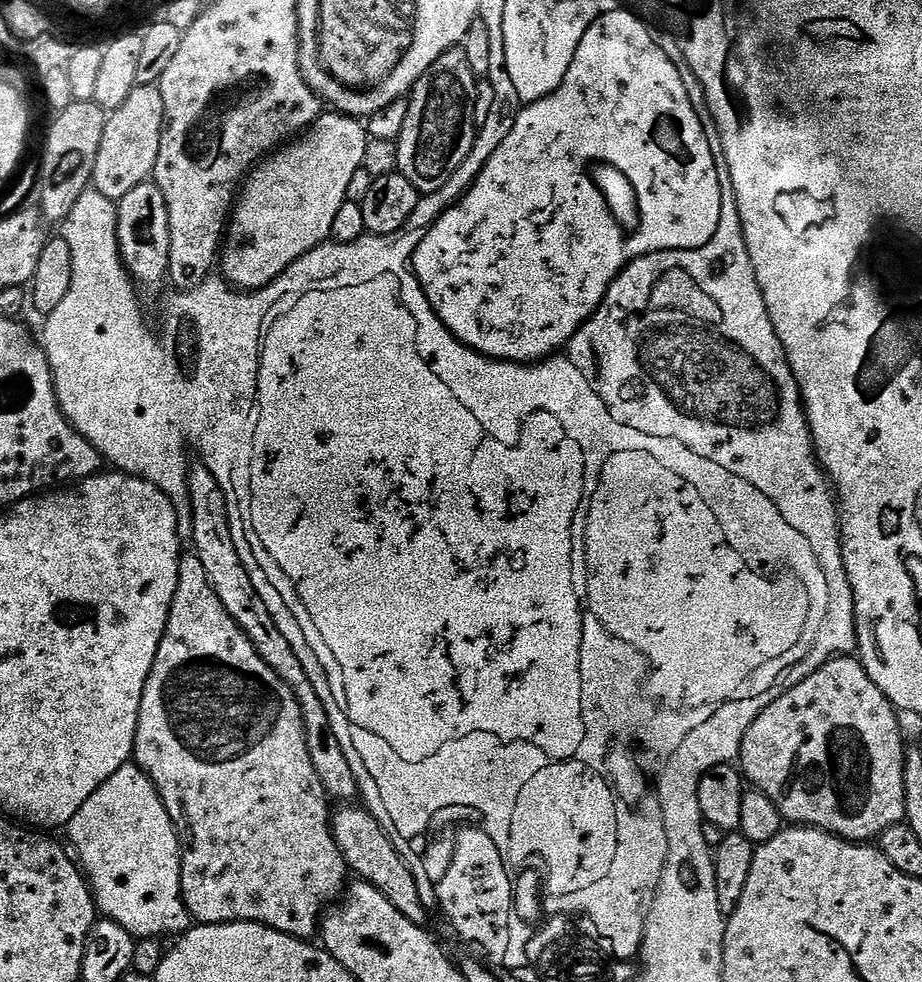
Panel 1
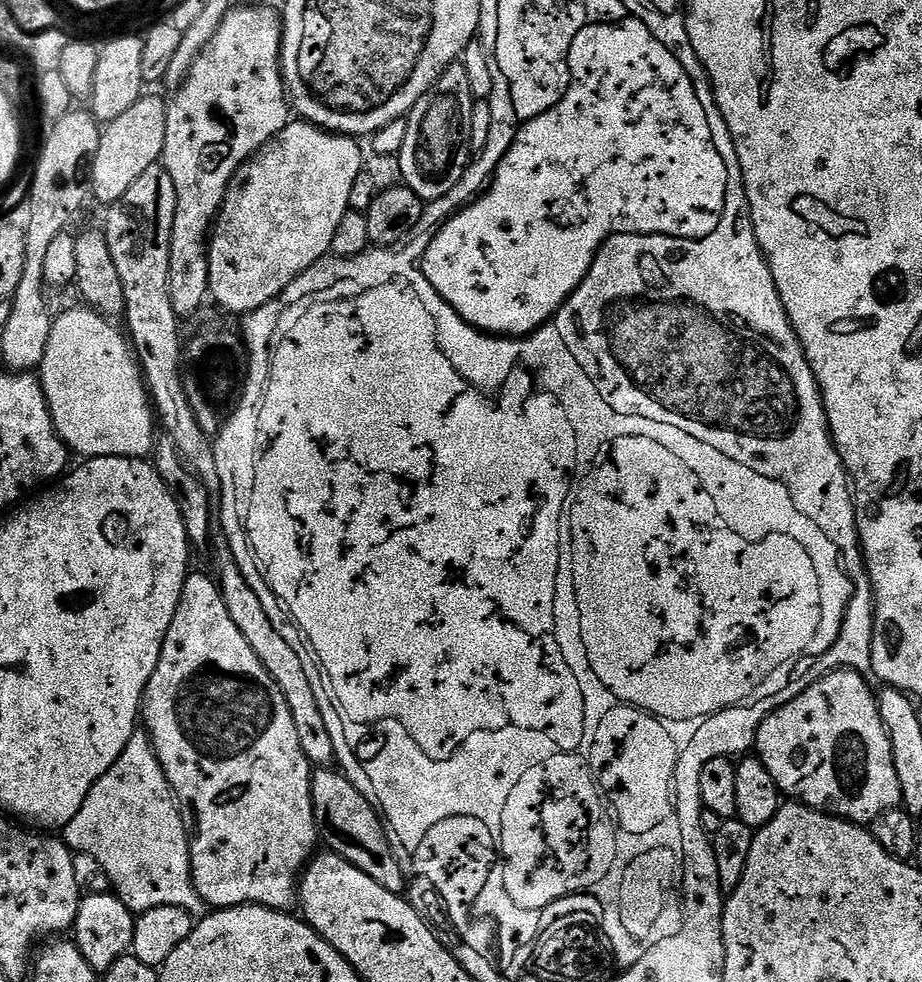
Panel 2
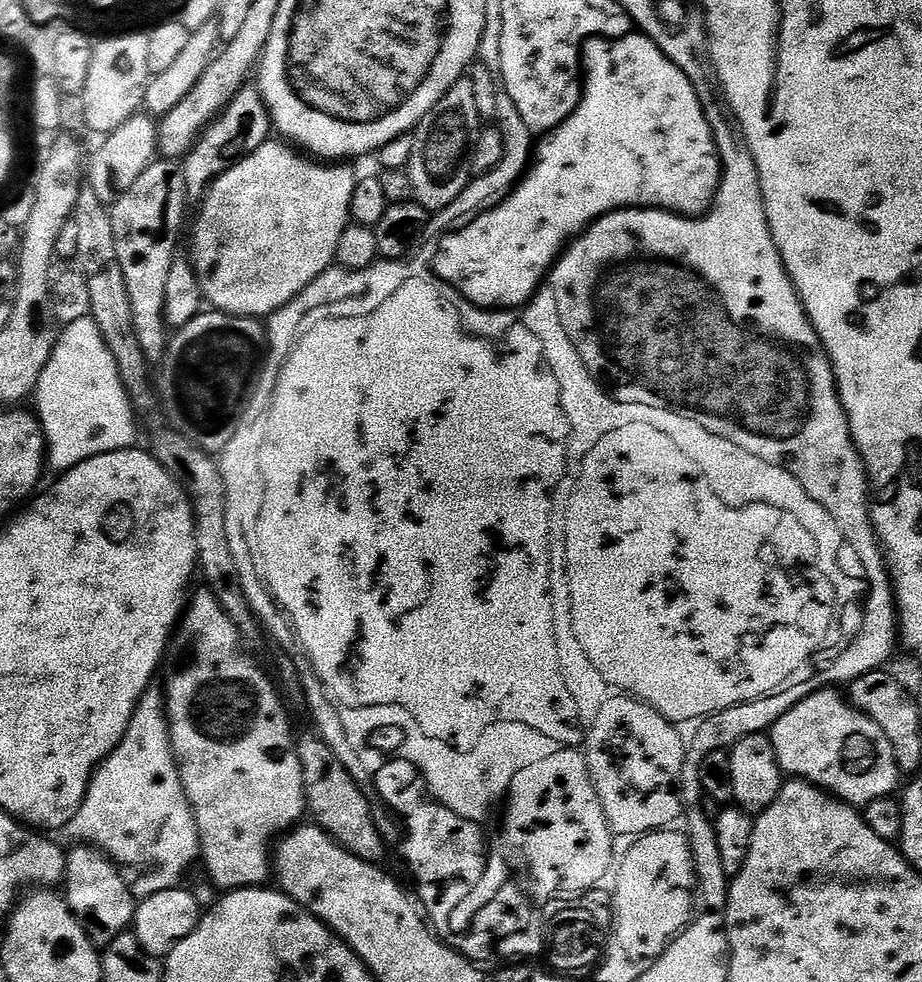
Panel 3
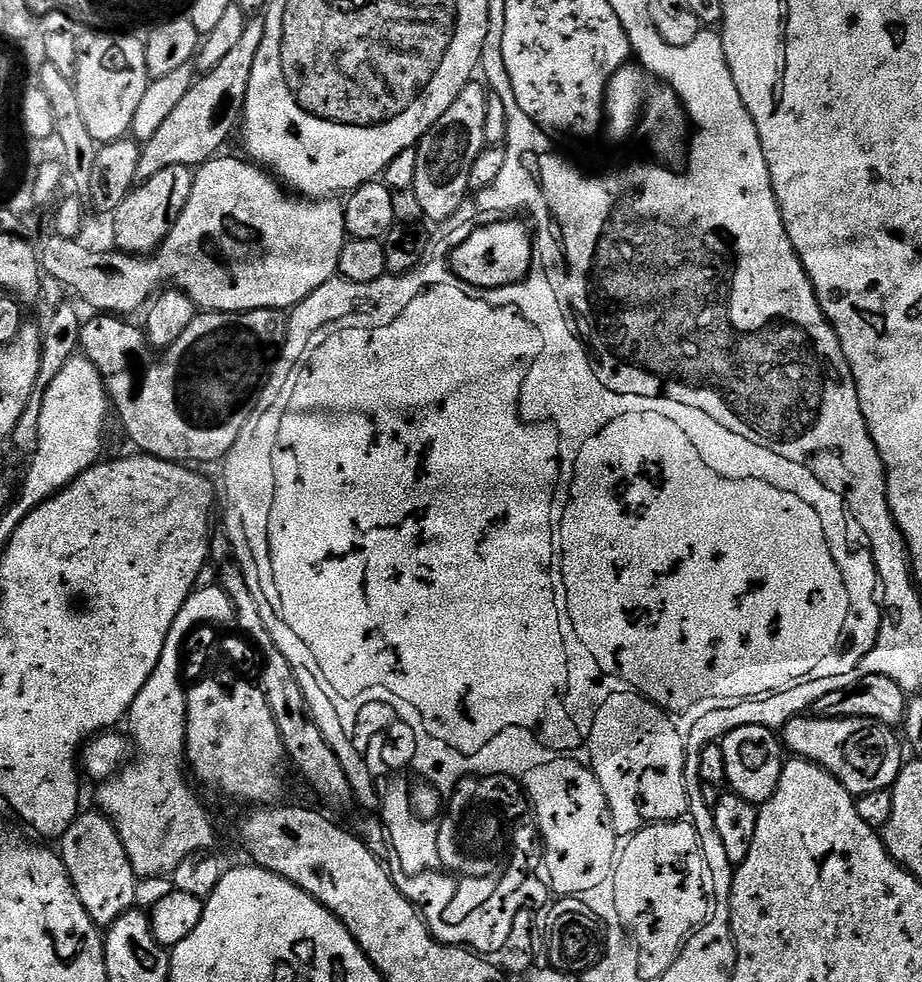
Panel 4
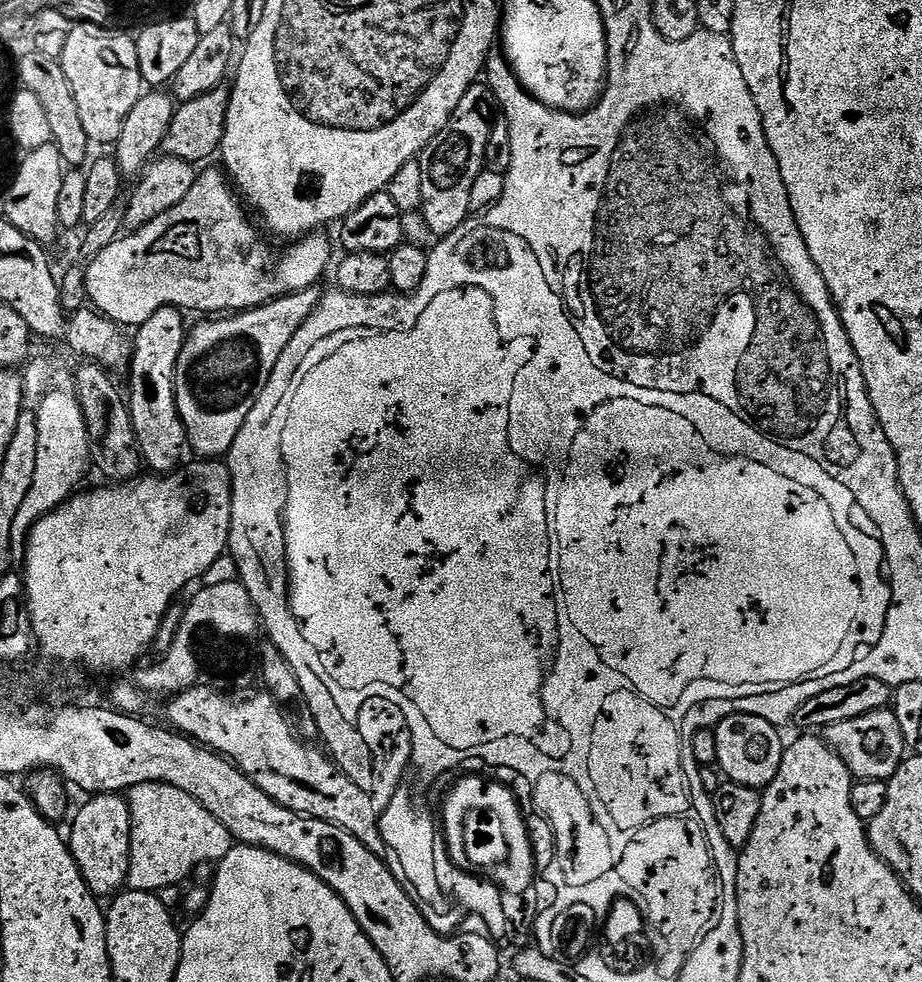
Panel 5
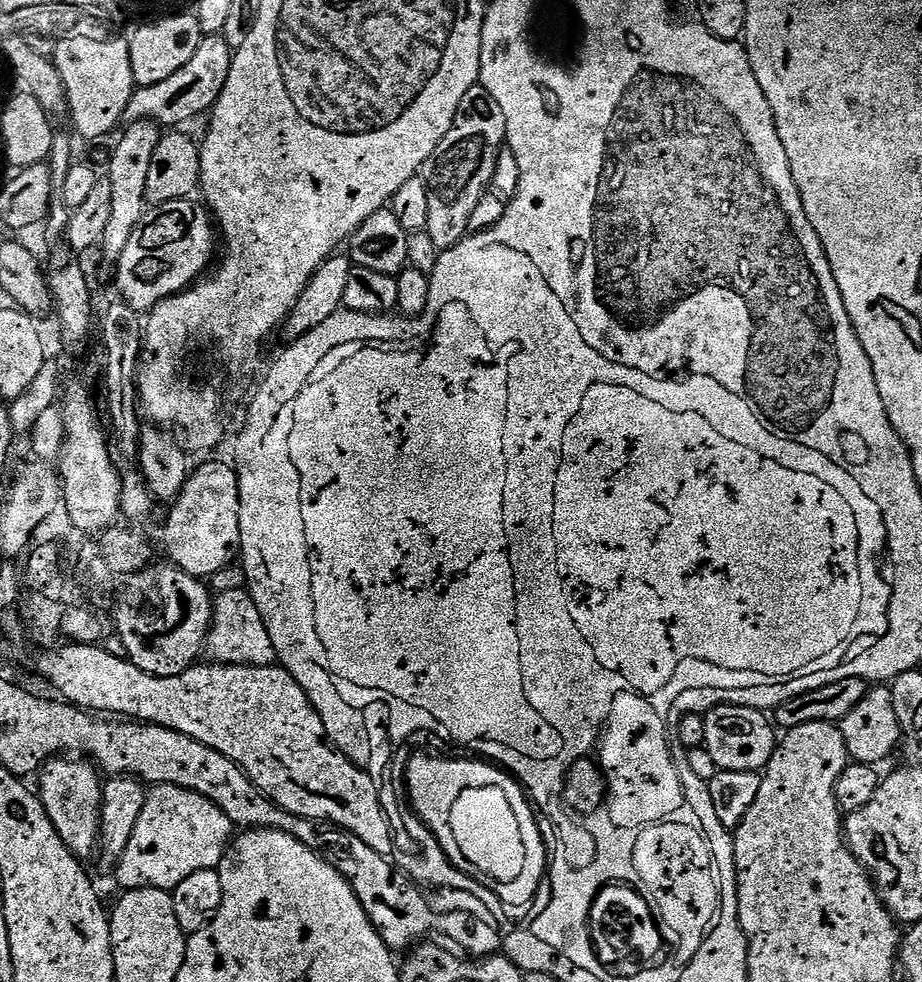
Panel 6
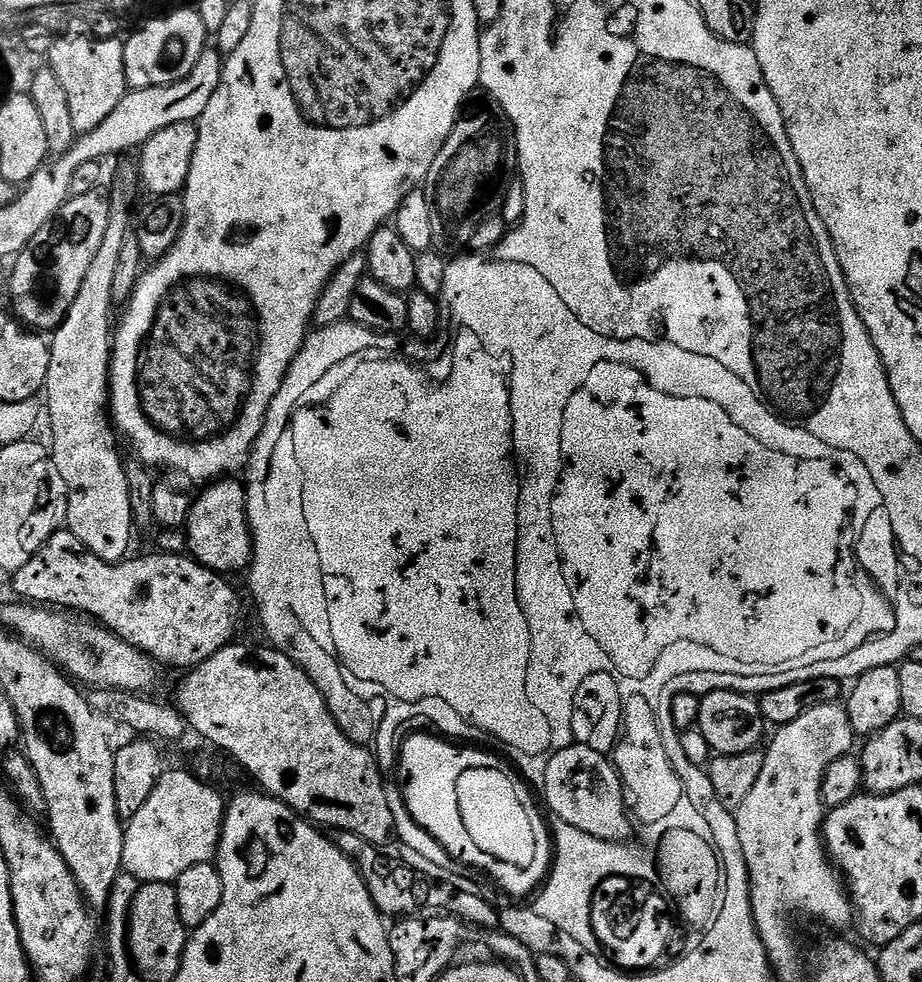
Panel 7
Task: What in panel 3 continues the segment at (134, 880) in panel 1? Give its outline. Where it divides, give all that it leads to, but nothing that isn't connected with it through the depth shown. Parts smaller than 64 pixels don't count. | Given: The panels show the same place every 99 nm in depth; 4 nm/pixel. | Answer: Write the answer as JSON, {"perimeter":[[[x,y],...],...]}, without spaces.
{"perimeter":[[[156,686],[149,687],[136,704],[122,742],[118,742],[116,749],[92,773],[92,781],[88,783],[86,798],[78,814],[74,814],[72,821],[62,829],[63,835],[68,835],[73,840],[73,845],[94,847],[117,865],[133,864],[136,868],[156,868],[148,876],[149,893],[177,887],[182,881],[180,879],[187,874],[188,867],[197,863],[200,855],[196,819],[186,798],[182,778],[176,769],[168,725],[165,693],[161,689],[159,692]]]}

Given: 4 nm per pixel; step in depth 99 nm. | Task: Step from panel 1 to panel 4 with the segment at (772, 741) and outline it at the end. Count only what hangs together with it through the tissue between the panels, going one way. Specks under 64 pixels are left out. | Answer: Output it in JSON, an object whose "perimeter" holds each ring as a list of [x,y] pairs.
{"perimeter":[[[801,714],[788,721],[782,729],[782,743],[789,753],[801,760],[812,760],[820,764],[853,798],[870,794],[870,790],[891,789],[896,783],[906,757],[900,753],[902,740],[895,736],[893,729],[879,720],[866,716],[841,716],[840,719],[818,718]]]}

